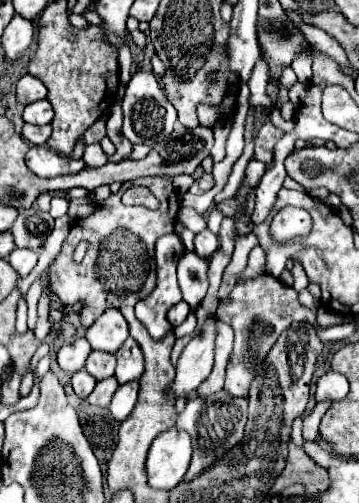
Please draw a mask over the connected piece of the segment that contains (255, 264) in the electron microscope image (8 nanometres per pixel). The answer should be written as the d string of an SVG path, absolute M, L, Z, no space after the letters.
M253 247L249 253L249 263L245 267L243 273L239 273L237 277L237 283L243 283L247 279L255 279L259 277L261 273L265 273L265 251L261 247Z

